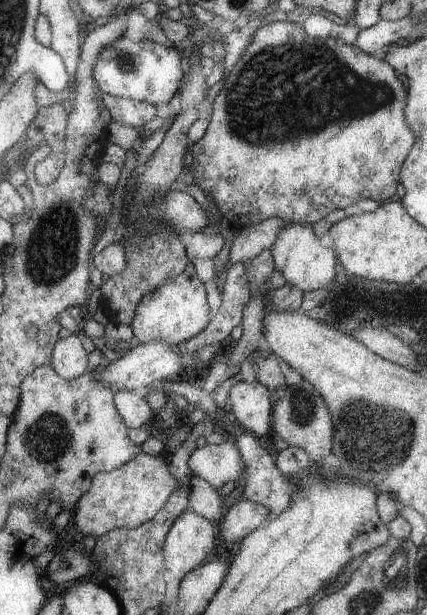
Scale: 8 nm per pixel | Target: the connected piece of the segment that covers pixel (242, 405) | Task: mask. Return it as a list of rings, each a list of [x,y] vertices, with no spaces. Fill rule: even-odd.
[[[239,381],[227,391],[227,403],[231,407],[228,419],[243,426],[251,434],[273,434],[271,430],[271,401],[269,391],[261,383]]]

